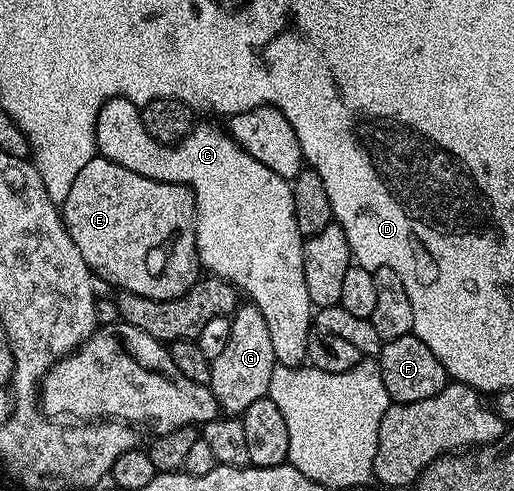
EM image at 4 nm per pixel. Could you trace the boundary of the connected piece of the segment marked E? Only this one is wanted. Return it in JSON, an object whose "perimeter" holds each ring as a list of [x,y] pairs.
{"perimeter":[[[97,157],[86,161],[78,177],[74,177],[74,186],[62,204],[62,218],[88,268],[99,278],[101,275],[106,282],[113,283],[113,288],[155,300],[177,299],[195,285],[201,274],[200,258],[196,256],[196,199],[180,183],[151,179]]]}

